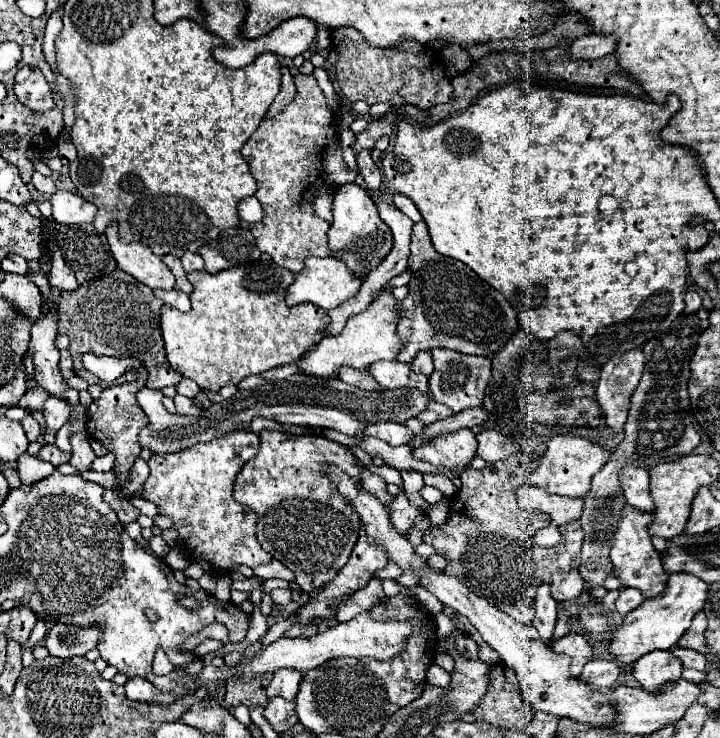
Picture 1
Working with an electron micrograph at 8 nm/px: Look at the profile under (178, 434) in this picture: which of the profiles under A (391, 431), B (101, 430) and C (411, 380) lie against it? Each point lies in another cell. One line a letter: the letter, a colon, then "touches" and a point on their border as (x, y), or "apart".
A: touches (379, 438)
B: touches (144, 412)
C: touches (407, 386)

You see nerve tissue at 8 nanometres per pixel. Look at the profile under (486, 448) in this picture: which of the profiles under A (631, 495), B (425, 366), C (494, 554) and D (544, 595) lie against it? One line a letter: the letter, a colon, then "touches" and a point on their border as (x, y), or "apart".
A: apart
B: apart
C: touches (502, 459)
D: apart

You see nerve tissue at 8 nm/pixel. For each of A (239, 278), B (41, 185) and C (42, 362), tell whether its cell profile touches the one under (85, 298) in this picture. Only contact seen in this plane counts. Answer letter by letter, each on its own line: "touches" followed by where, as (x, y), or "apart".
A: touches (164, 347)
B: apart
C: touches (57, 320)

